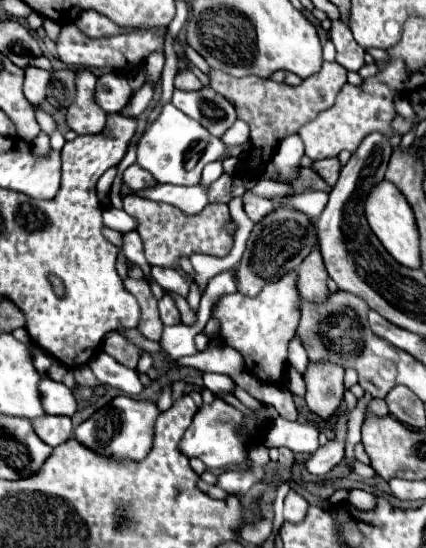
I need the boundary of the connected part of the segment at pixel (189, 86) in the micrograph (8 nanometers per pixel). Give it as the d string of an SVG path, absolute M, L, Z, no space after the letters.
M179 72L175 76L175 88L177 90L201 90L203 84L199 82L199 78L193 72Z

